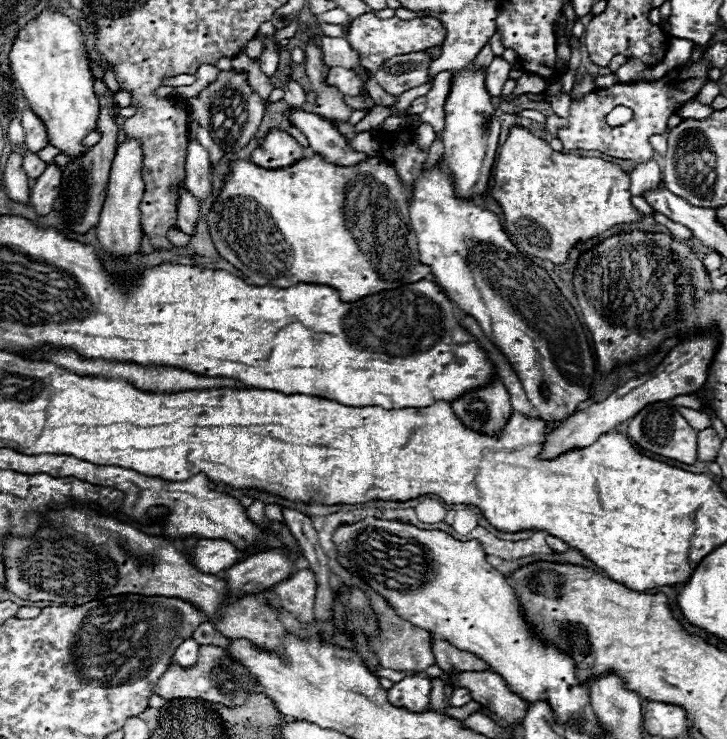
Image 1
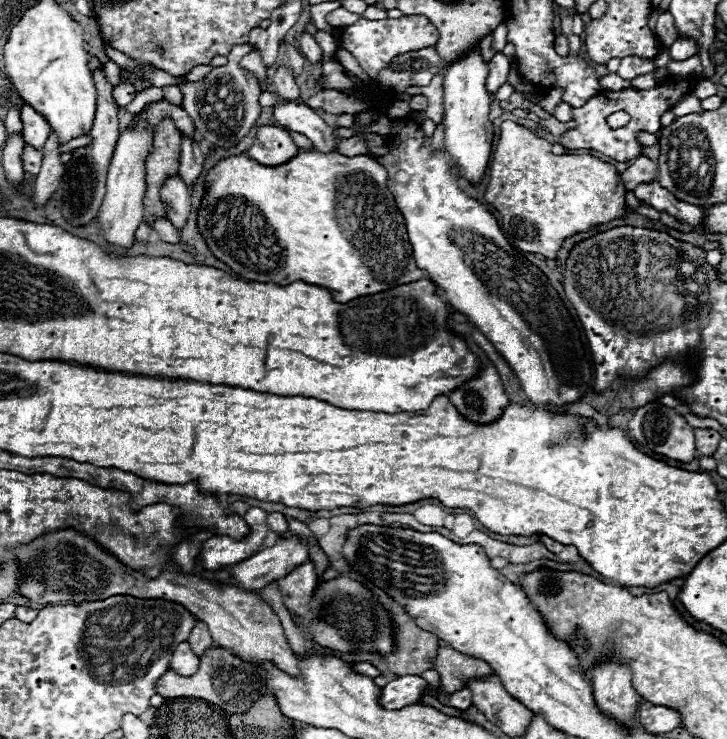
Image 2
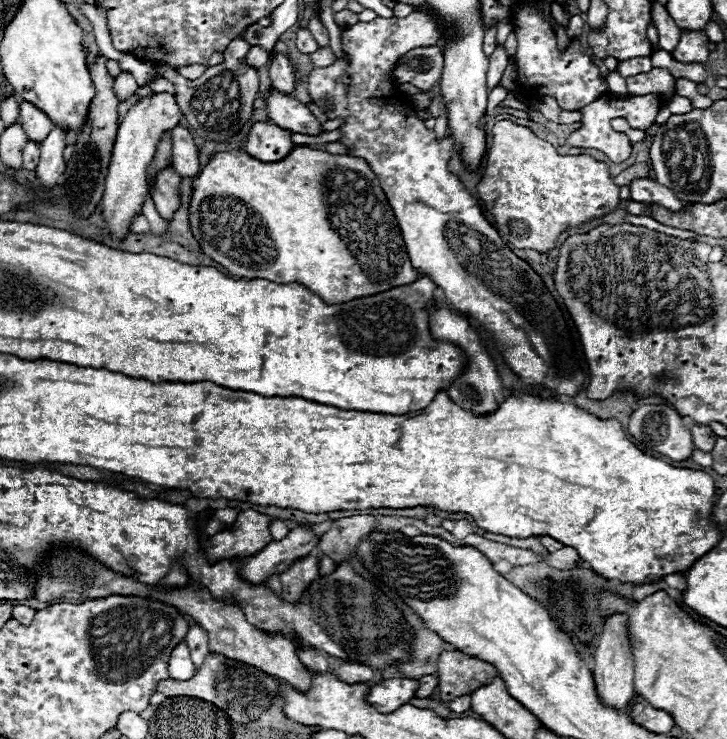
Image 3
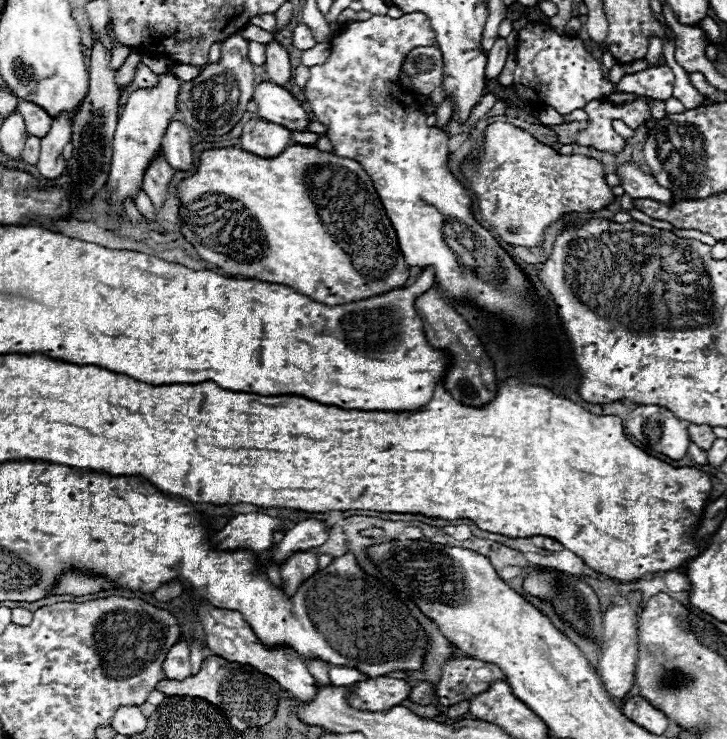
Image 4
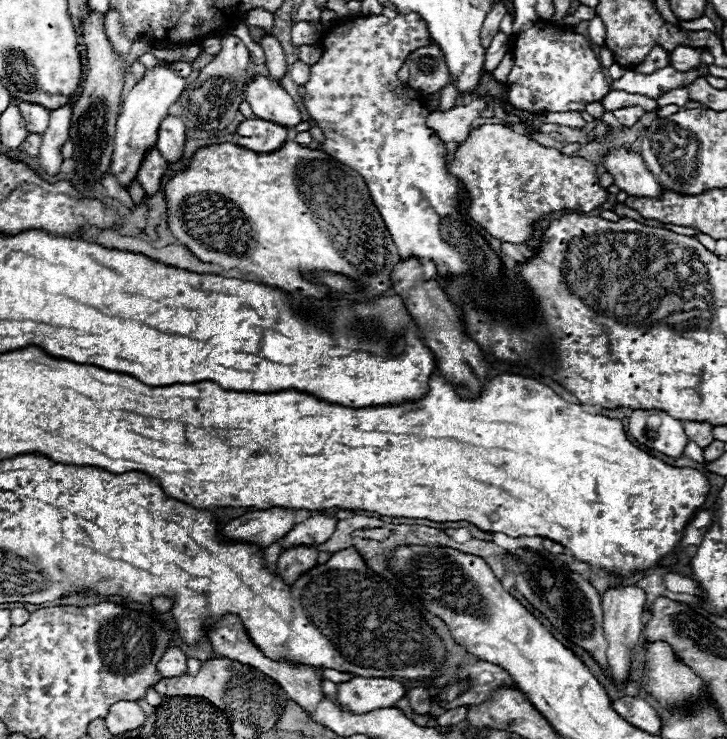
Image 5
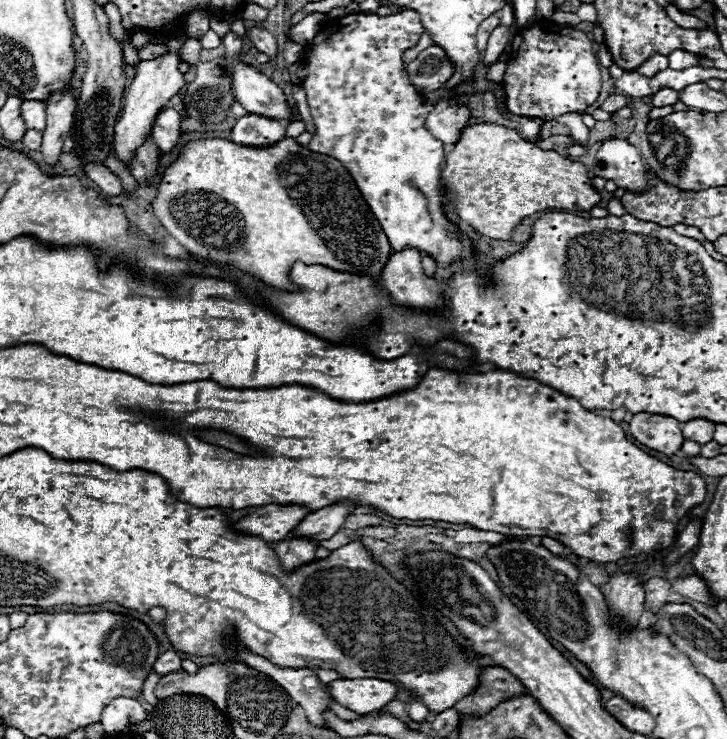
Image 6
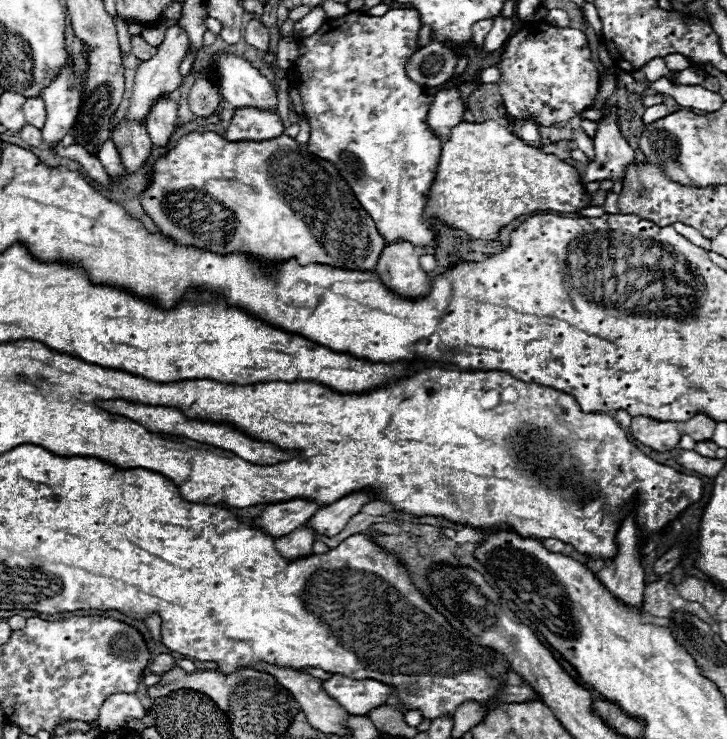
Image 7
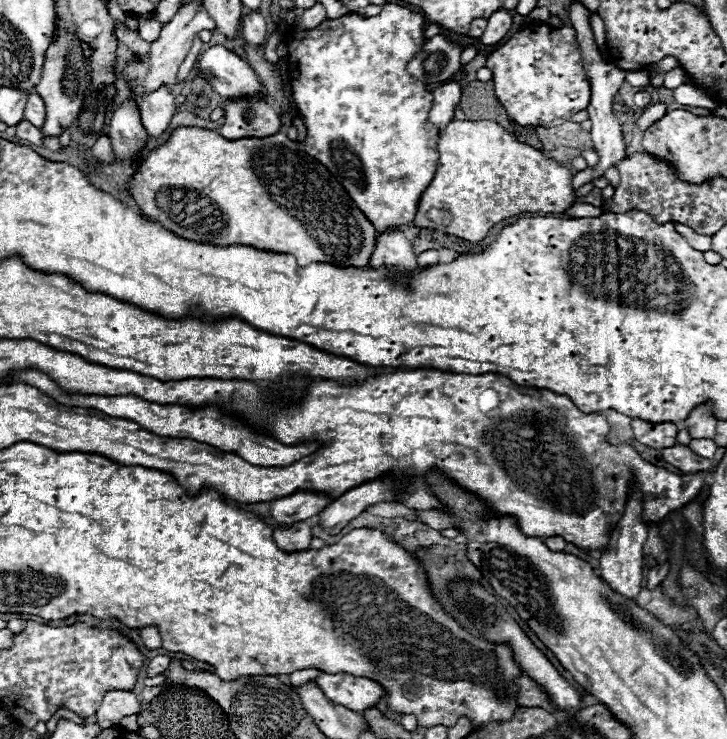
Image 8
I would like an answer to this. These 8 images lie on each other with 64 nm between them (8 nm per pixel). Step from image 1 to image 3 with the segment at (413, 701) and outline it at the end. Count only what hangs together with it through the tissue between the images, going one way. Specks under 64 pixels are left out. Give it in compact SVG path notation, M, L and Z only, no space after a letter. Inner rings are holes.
M388 678L374 684L368 692L368 704L372 704L378 712L394 712L410 698L418 688L418 680L410 678Z

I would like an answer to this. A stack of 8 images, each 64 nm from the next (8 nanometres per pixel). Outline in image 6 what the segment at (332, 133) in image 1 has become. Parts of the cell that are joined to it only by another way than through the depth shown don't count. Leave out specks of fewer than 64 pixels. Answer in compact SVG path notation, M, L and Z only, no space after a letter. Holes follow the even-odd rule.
M246 62L232 66L232 96L248 112L276 120L290 118L284 92L268 76Z

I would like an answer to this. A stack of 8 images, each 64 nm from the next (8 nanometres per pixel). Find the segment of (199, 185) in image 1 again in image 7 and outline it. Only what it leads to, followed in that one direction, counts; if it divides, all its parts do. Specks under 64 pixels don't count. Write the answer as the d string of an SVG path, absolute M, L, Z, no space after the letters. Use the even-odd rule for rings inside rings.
M160 96L152 102L152 106L144 118L144 126L156 146L168 144L168 138L174 132L174 126L178 122L176 108L178 108L178 104L170 96Z

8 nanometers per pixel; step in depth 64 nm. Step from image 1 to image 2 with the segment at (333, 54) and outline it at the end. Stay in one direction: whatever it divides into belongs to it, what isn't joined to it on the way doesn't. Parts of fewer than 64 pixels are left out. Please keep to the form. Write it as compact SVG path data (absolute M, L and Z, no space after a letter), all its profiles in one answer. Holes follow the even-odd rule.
M316 30L314 38L316 38L316 42L320 44L320 48L324 50L324 54L330 54L330 56L334 56L336 42L334 42L334 38L332 38L328 32L324 32L324 30Z

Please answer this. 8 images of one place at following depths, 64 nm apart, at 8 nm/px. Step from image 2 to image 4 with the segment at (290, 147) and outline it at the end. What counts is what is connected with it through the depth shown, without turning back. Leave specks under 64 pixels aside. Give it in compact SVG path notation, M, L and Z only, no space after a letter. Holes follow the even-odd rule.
M248 120L242 136L238 138L240 148L262 158L278 156L290 144L290 130L266 120Z

